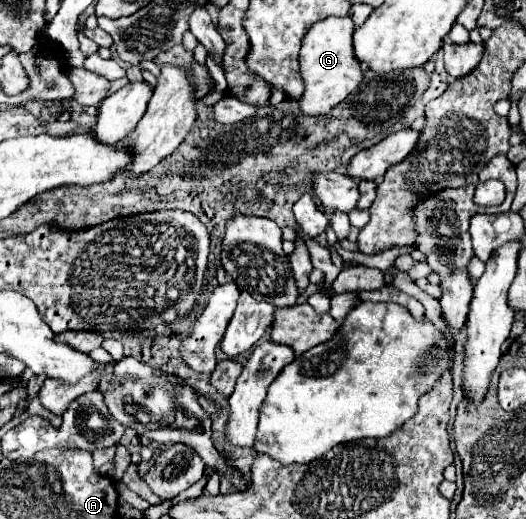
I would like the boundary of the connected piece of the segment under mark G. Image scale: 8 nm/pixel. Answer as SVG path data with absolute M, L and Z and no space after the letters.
M327 17L315 23L303 37L303 47L299 53L299 71L305 83L305 91L299 99L299 109L307 117L327 115L335 105L339 105L363 79L363 67L351 55L351 39L355 25L349 17Z

